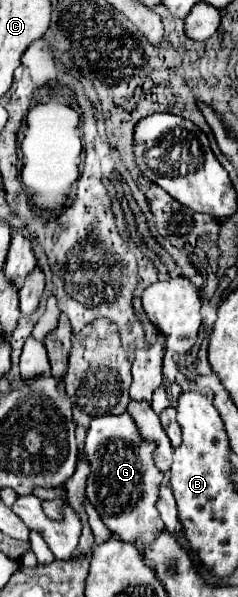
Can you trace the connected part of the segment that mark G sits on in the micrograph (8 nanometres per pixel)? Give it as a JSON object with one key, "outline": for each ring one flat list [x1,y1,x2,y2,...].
{"outline":[[128,413,96,417,88,427,88,437,86,437,86,459,90,461,90,475,86,483,88,501,94,505,100,519,114,533,114,537,126,543,134,543,140,551,146,549,164,531,164,523,156,509,156,501,160,497,158,491,164,473,154,463,154,451,156,451,156,443,142,439,140,429,136,427,134,419]]}

